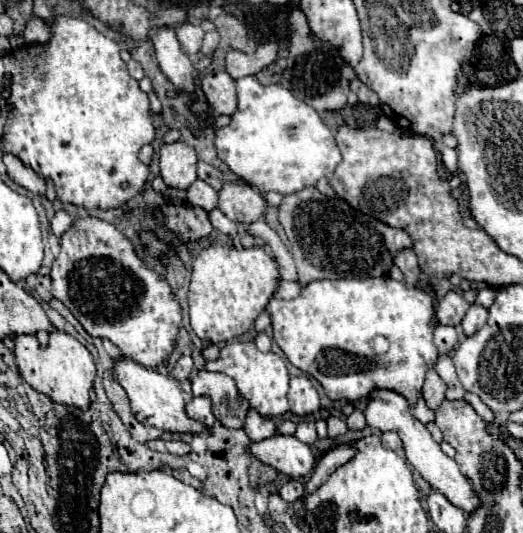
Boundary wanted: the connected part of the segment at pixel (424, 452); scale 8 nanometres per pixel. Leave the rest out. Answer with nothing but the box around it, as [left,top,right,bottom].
[364,391,480,513]

